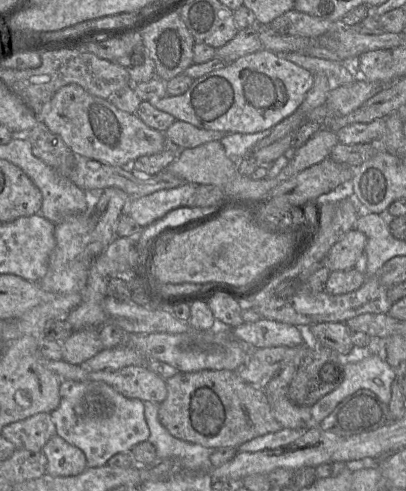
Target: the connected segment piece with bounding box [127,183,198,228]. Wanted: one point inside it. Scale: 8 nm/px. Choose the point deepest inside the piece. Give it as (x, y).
(145, 210)

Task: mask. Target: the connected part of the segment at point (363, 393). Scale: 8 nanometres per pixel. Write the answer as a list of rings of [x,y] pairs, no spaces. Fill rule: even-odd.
[[[360,389],[343,399],[318,427],[338,437],[352,437],[384,426],[388,423],[388,413],[389,404],[384,403],[374,392]]]

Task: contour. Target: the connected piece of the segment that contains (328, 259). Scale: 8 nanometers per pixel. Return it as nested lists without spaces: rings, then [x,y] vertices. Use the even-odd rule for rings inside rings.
[[[357,229],[348,231],[336,242],[322,261],[330,272],[348,270],[364,254],[367,237]]]

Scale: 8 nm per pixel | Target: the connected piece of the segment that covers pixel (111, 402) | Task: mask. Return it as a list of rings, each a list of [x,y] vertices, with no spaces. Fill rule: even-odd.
[[[61,379],[59,394],[59,406],[50,413],[56,434],[83,451],[88,468],[104,466],[112,456],[130,453],[136,445],[148,441],[150,430],[142,400],[127,398],[102,381]]]

